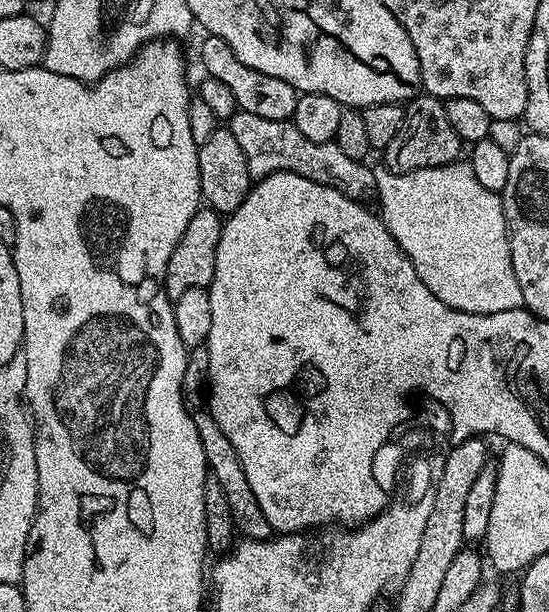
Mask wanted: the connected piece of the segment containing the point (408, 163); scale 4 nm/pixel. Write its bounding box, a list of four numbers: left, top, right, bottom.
[383,92,462,174]

